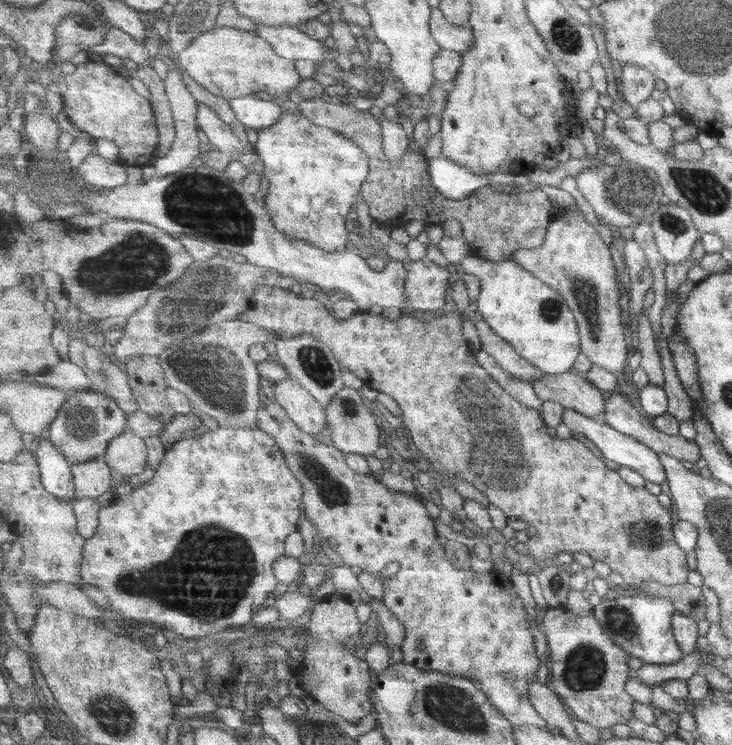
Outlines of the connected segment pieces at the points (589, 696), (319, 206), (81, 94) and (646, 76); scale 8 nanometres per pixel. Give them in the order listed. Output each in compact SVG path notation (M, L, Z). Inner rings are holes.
M566 606L551 607L540 616L543 634L548 640L548 684L579 720L597 728L627 724L633 716L634 698L626 690L629 681L630 654L605 634L593 614L576 615Z
M284 111L276 125L259 129L255 152L263 161L263 176L268 179L268 193L261 198L263 206L272 217L273 224L285 234L295 238L302 238L311 242L313 246L321 247L329 252L346 250L347 248L347 214L351 207L357 204L362 194L362 186L370 173L370 158L352 139L345 138L341 133L321 128L311 122L301 112Z
M87 61L76 66L76 71L64 75L65 87L62 88L63 111L79 130L88 133L93 139L106 138L119 148L119 158L123 166L139 166L143 168L153 160L159 146L160 131L157 128L156 114L152 102L141 92L133 88L130 79L123 78L113 67L103 61Z
M635 64L622 65L622 101L636 106L645 102L653 94L654 76L649 70Z

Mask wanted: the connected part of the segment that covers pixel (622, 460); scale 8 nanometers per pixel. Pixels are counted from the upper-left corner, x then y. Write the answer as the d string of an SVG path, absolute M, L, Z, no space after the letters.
M565 408L563 423L570 431L584 435L604 454L606 459L617 462L620 466L627 466L635 470L635 472L641 474L648 482L653 482L653 484L659 485L667 480L667 476L664 475L664 468L661 467L657 458L656 451L649 446L645 446L644 443L641 443L639 439L633 438L632 435L622 434L609 426L609 424L604 423L602 419L596 420L583 416L583 414L579 414L579 412L571 410L571 408Z

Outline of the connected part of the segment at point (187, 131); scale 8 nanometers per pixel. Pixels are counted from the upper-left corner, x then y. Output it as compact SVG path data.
M170 70L164 83L172 106L172 113L176 120L176 141L173 143L170 153L167 153L162 157L157 157L154 160L154 163L152 164L152 174L169 176L170 174L180 173L186 168L197 165L202 143L201 140L199 140L199 136L197 136L197 113L199 102L193 96L190 88L185 84L181 72L179 72L179 70Z

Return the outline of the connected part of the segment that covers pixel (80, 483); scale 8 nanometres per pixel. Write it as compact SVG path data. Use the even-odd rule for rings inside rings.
M103 458L75 463L72 466L76 483L76 498L99 498L112 488L113 474Z

